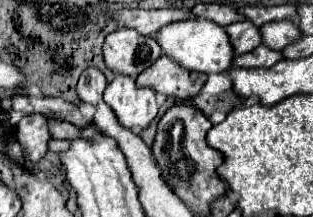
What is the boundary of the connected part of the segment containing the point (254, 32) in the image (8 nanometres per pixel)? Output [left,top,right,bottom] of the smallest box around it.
[225,20,261,56]

